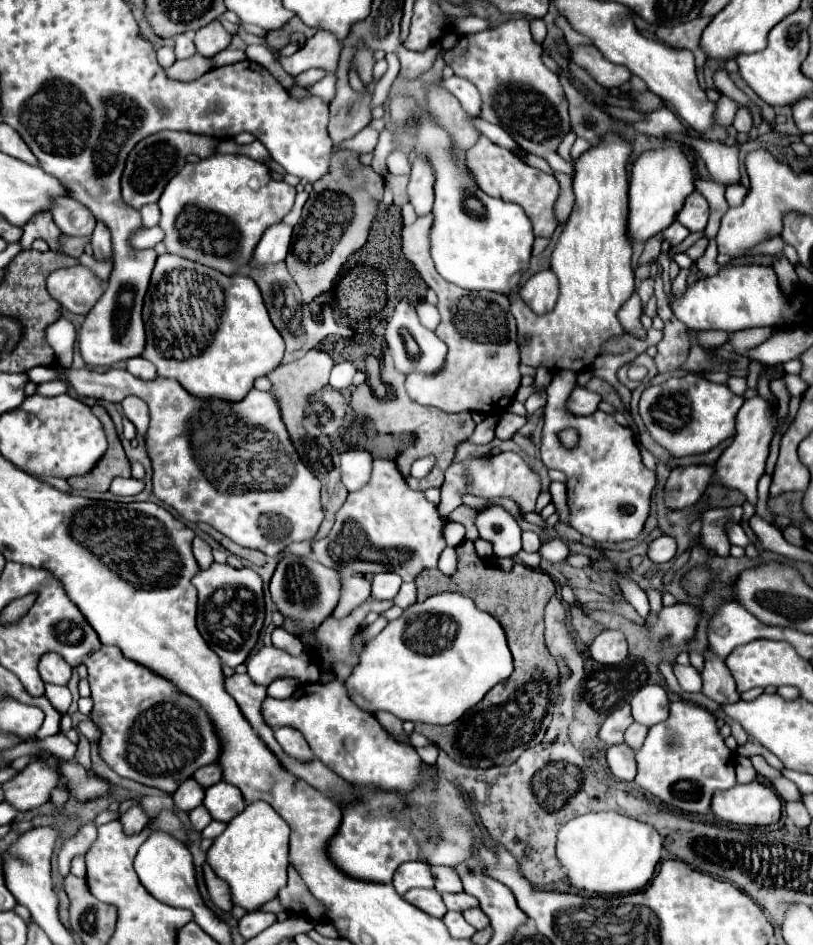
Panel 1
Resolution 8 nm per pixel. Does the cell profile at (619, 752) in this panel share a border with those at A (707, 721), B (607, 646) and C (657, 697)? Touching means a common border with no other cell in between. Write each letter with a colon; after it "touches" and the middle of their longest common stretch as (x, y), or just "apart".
A: touches (636, 766)
B: apart
C: apart

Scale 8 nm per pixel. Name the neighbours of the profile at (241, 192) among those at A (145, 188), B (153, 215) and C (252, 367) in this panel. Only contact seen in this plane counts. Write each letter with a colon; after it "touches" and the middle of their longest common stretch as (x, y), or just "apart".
A: touches (168, 181)
B: touches (160, 213)
C: touches (204, 264)

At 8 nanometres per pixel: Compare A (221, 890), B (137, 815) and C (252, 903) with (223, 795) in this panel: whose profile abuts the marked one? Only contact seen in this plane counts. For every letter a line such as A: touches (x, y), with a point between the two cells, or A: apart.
A: apart
B: apart
C: touches (238, 813)

